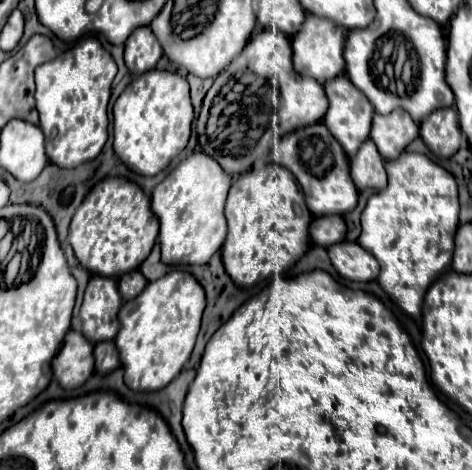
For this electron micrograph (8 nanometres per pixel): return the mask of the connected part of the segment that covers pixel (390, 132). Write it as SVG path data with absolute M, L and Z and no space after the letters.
M394 109L388 115L374 115L370 139L376 143L384 159L396 159L408 143L418 137L418 123L404 113L404 109Z

